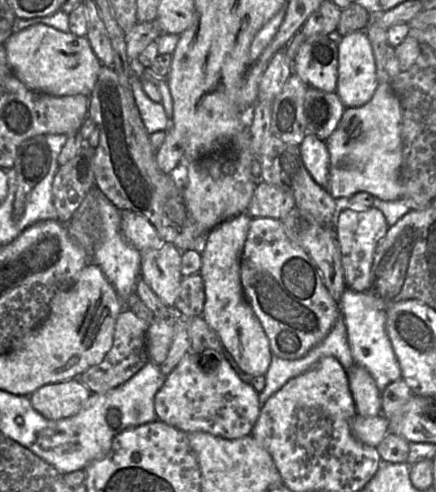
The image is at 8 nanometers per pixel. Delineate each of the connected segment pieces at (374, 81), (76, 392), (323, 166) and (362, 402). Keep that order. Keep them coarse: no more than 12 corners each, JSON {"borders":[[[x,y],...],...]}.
{"borders":[[[365,30],[338,43],[336,93],[346,108],[379,82]],[[78,379],[48,384],[29,397],[48,420],[79,413],[91,391]],[[309,133],[299,147],[313,179],[328,189],[326,141]],[[354,364],[347,377],[357,414],[379,415],[381,392]]]}

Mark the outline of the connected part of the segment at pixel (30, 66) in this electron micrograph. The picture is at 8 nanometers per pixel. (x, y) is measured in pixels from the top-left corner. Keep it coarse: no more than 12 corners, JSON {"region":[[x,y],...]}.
{"region":[[45,24],[4,43],[30,90],[90,96],[102,66],[87,37]]}

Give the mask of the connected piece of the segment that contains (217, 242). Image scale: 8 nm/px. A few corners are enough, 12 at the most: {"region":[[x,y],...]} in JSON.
{"region":[[244,212],[203,241],[201,316],[249,376],[268,337],[243,293]]}

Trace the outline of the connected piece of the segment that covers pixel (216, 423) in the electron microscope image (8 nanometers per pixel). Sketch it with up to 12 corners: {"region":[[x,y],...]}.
{"region":[[187,353],[155,397],[158,420],[251,434],[258,392],[224,354]]}

